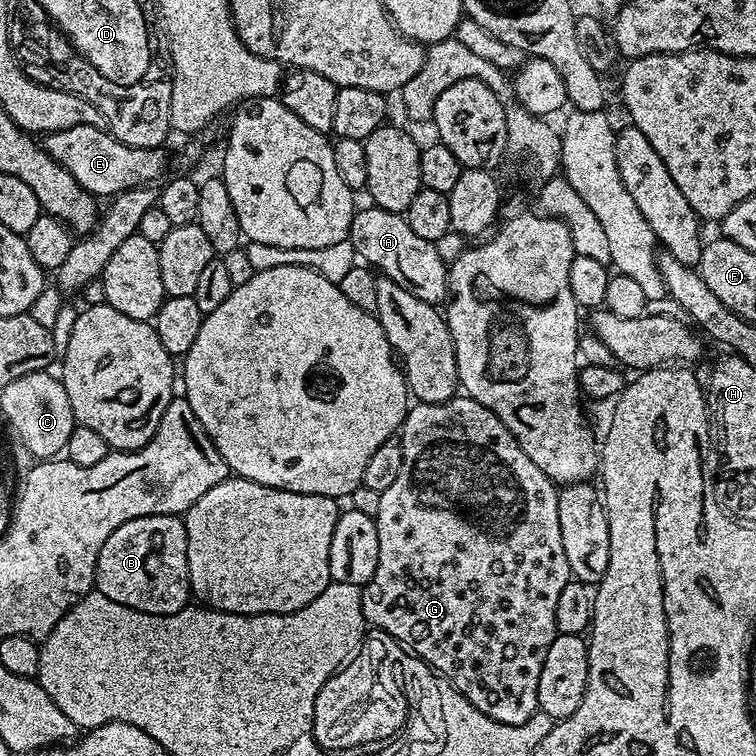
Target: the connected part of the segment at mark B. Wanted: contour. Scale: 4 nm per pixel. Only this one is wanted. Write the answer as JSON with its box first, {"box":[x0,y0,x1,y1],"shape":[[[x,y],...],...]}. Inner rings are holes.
{"box":[94,515,189,616],"shape":[[[179,515],[143,516],[118,526],[98,554],[94,588],[122,606],[155,616],[189,607],[188,535],[183,519]]]}

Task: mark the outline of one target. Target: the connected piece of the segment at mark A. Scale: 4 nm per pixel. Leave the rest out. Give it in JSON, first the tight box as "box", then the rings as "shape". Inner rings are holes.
{"box":[350,206,449,305],"shape":[[[367,206],[352,217],[350,239],[357,257],[360,256],[365,265],[371,266],[377,273],[386,275],[402,290],[410,290],[414,298],[422,298],[422,302],[439,305],[448,295],[449,265],[440,256],[435,243],[426,238],[418,238],[414,230],[410,230],[407,219],[399,212],[382,210],[375,206]]]}

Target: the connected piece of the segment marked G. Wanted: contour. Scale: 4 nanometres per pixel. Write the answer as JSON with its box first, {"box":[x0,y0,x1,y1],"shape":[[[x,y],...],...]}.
{"box":[362,394,573,724],"shape":[[[457,394],[451,400],[446,401],[445,404],[413,403],[404,416],[404,423],[398,433],[398,439],[402,446],[402,470],[398,470],[398,479],[390,485],[390,490],[380,494],[378,514],[374,518],[378,530],[378,566],[374,570],[374,578],[370,578],[370,582],[363,585],[362,588],[364,619],[371,627],[373,624],[374,627],[389,632],[393,636],[391,638],[393,641],[403,644],[412,655],[427,662],[435,672],[440,673],[444,679],[450,681],[475,708],[482,710],[482,714],[486,714],[503,724],[526,722],[538,710],[536,706],[538,702],[538,674],[542,674],[542,662],[546,662],[546,650],[550,650],[550,642],[554,642],[554,638],[558,635],[556,619],[554,618],[554,610],[558,610],[558,597],[562,595],[562,586],[566,586],[569,580],[573,579],[570,566],[566,562],[566,550],[562,550],[562,530],[558,526],[558,498],[560,494],[557,485],[552,483],[549,476],[542,474],[542,470],[538,470],[538,466],[534,466],[534,462],[530,462],[530,458],[526,458],[526,450],[522,450],[522,446],[518,446],[514,434],[510,434],[510,430],[506,430],[506,426],[501,420],[486,406],[482,406],[477,400],[471,400],[467,394]]]}

